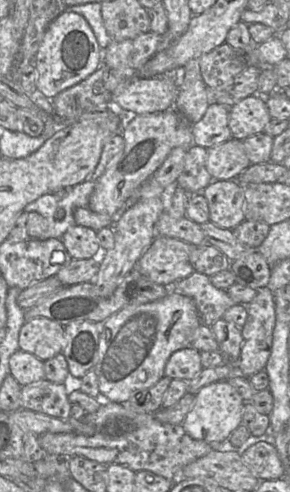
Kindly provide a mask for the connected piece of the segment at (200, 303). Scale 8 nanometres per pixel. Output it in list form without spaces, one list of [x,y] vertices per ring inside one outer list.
[[[195,271],[187,278],[173,283],[170,290],[191,298],[201,323],[206,326],[212,326],[227,309],[236,304],[225,290],[211,283],[210,276]]]

